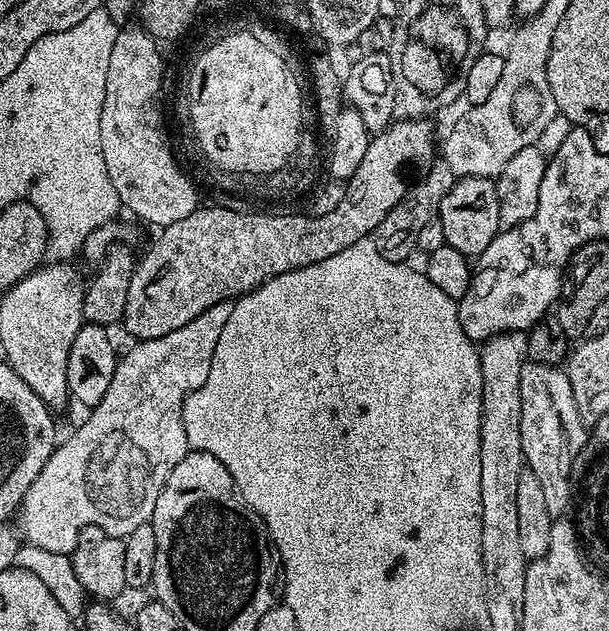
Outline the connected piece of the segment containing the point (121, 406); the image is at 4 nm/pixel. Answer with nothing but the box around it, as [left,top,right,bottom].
[18,301,236,555]

